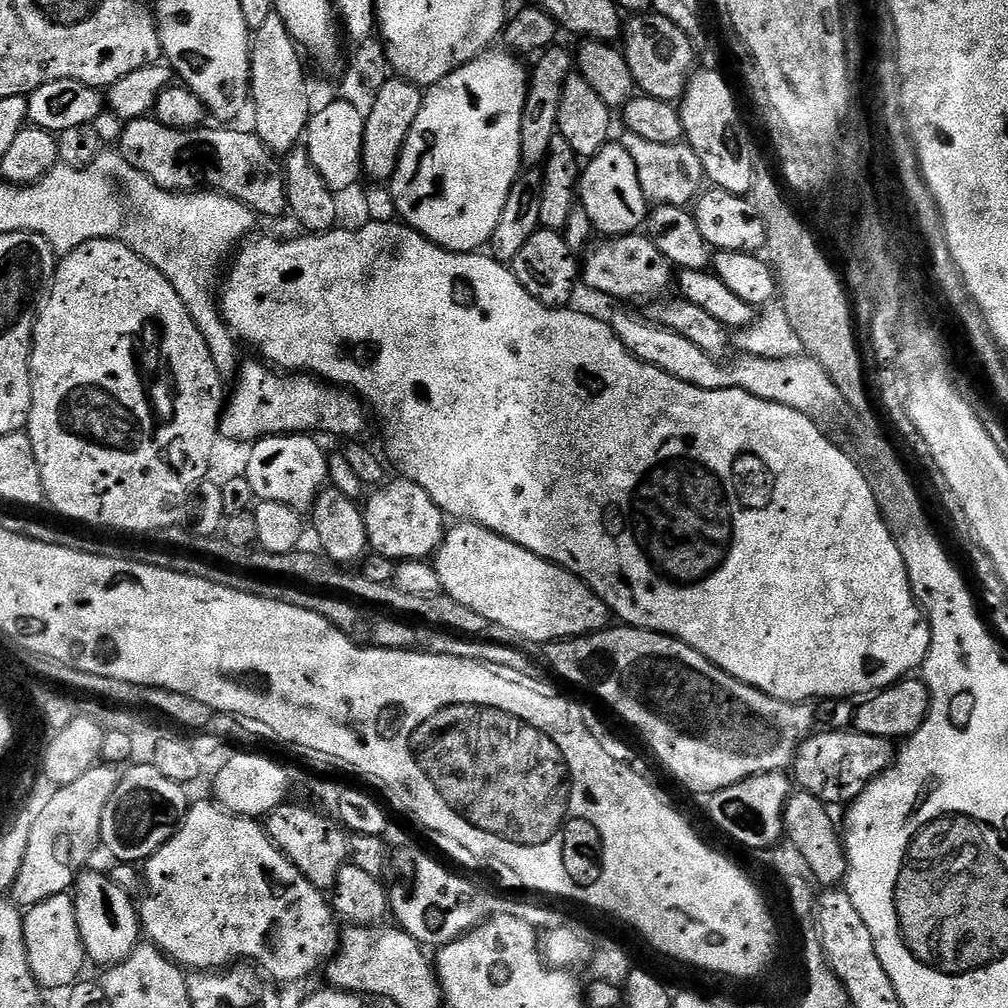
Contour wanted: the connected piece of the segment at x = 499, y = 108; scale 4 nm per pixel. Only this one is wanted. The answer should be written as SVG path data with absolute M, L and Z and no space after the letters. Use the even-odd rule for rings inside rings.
M496 51L481 53L424 92L422 110L418 110L418 118L414 118L414 126L410 126L410 134L390 181L399 219L448 252L475 253L491 241L498 218L502 218L506 198L522 172L522 110L528 97L530 72L519 64L521 61L513 53Z

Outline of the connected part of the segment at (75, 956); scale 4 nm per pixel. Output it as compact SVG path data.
M68 894L46 898L23 913L23 923L26 958L40 988L72 988L81 979L80 971L86 965L75 899Z

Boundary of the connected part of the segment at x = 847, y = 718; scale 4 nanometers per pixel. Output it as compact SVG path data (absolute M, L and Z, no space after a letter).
M905 678L858 703L837 703L833 707L836 709L832 712L831 727L836 730L850 729L853 732L870 734L874 737L902 740L912 736L921 728L922 722L928 716L929 702L928 688L923 679Z

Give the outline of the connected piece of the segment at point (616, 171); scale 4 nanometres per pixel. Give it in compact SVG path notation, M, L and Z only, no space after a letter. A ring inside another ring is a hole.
M609 142L597 156L583 165L578 185L578 204L589 215L593 229L601 237L631 236L645 227L650 201L644 196L638 167L627 147Z

